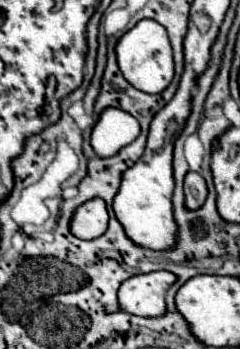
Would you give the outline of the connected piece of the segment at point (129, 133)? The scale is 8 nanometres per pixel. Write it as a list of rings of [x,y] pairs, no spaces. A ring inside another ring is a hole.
[[[114,107],[103,109],[91,133],[91,147],[99,157],[111,157],[139,133],[139,122],[129,113]]]

